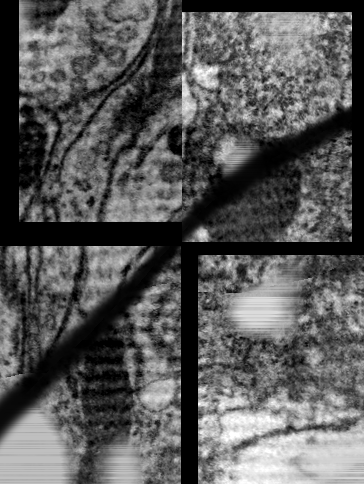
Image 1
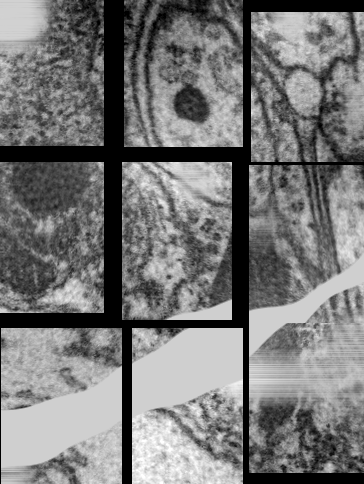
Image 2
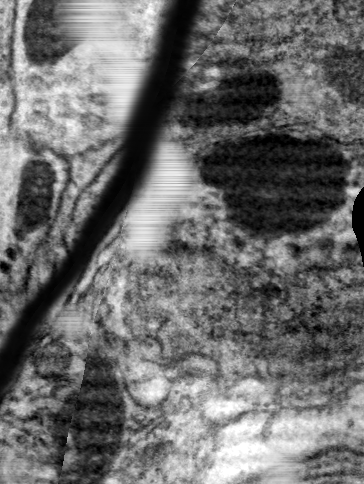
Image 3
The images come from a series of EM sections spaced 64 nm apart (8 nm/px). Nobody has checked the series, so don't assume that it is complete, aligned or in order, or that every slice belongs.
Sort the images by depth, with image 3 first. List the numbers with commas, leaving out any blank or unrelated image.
3, 1, 2

